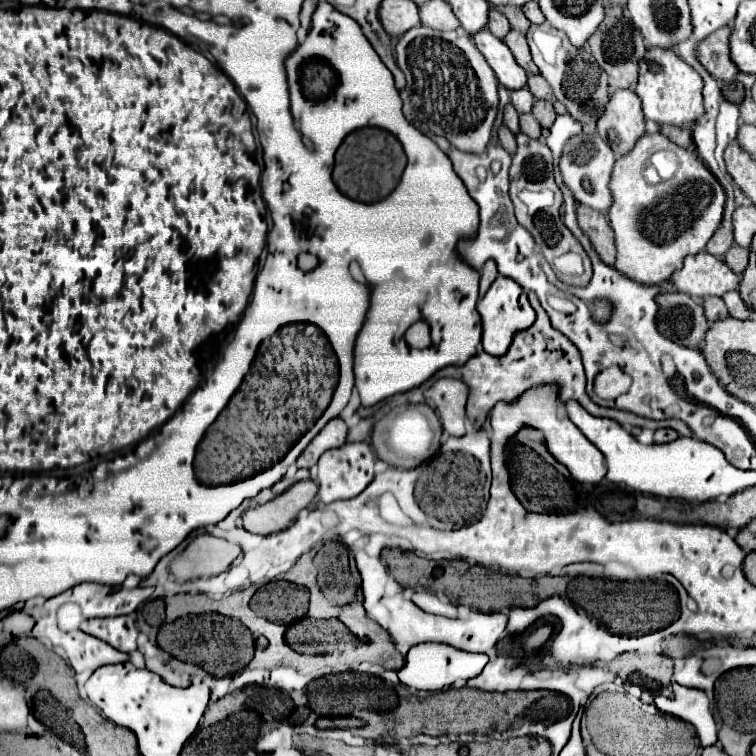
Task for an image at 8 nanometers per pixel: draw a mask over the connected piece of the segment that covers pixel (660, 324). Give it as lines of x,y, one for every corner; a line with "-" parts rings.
663,293
657,297
657,329
667,339
699,349
703,335
709,329
707,317
703,315
703,305
685,293

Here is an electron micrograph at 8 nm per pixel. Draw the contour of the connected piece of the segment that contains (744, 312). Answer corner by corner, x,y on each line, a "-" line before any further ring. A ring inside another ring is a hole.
729,291
723,295
723,301
727,303
727,309
729,309
729,315
735,317
735,319
749,319
751,317
751,309
747,307
747,303
743,303
741,295
737,291

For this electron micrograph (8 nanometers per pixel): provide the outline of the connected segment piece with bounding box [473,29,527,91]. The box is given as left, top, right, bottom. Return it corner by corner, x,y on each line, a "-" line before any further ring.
487,29
473,35
473,39
475,39
475,47
483,53
483,57
495,71
501,85
505,85
509,91
527,87
527,73
519,67
519,63
515,63
515,57
501,39
491,35
491,31

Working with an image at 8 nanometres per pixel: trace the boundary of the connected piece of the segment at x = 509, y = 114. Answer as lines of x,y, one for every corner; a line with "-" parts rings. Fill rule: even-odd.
507,105
505,107
505,125
511,129
511,133
521,133
521,129
519,129
519,113
515,111
515,107
513,105

